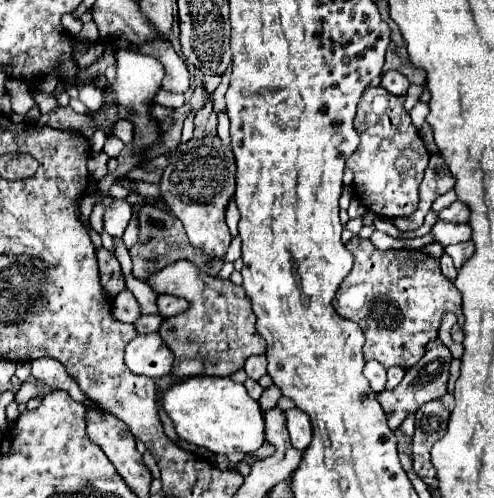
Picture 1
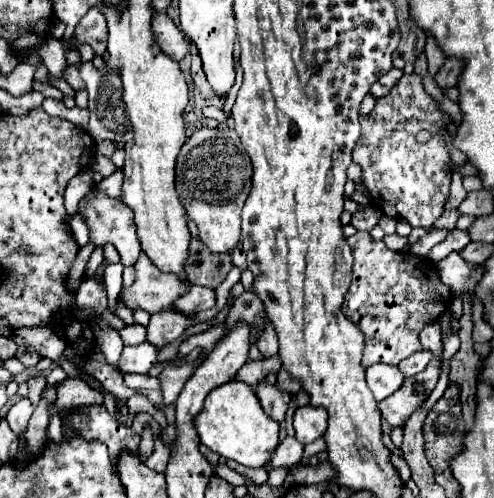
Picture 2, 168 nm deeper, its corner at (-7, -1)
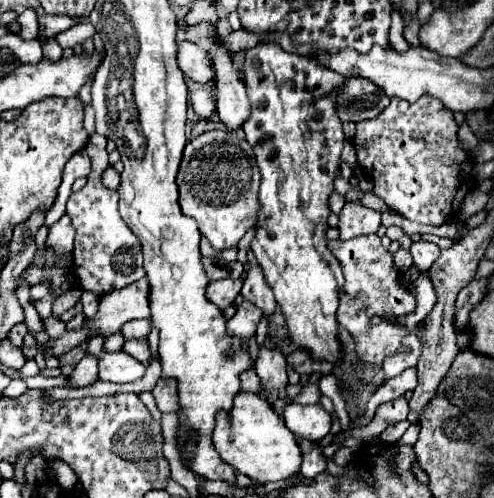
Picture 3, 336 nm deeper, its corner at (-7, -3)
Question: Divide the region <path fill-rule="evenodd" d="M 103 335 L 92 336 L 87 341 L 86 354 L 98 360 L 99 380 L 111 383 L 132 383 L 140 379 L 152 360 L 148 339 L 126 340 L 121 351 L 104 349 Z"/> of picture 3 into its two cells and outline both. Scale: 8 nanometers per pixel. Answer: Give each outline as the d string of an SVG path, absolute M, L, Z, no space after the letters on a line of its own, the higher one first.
M103 335L92 336L87 341L86 354L98 360L99 380L111 383L132 383L140 379L146 371L145 363L134 359L124 351L109 352L104 349Z
M146 338L126 340L121 350L132 355L134 359L145 363L146 366L152 360L152 353Z

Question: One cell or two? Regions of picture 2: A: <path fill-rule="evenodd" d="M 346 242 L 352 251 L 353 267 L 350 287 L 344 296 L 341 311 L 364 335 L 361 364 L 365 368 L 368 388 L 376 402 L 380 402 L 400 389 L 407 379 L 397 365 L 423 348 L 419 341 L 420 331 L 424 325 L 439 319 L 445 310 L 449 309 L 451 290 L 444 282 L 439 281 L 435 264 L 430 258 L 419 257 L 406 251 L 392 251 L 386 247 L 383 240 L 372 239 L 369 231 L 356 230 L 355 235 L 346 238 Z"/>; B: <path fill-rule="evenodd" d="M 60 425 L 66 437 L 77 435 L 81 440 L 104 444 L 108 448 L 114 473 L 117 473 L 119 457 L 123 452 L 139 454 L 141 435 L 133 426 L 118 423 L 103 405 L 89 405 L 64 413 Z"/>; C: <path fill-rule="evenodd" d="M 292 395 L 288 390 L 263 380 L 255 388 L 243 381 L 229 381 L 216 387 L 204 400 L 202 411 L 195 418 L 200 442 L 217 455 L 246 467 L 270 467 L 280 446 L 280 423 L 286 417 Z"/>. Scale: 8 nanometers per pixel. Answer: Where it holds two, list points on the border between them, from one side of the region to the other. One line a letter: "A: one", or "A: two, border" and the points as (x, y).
A: two, border (396, 366), (377, 362), (365, 368)
B: one
C: two, border (255, 388), (254, 392), (261, 408), (279, 423)

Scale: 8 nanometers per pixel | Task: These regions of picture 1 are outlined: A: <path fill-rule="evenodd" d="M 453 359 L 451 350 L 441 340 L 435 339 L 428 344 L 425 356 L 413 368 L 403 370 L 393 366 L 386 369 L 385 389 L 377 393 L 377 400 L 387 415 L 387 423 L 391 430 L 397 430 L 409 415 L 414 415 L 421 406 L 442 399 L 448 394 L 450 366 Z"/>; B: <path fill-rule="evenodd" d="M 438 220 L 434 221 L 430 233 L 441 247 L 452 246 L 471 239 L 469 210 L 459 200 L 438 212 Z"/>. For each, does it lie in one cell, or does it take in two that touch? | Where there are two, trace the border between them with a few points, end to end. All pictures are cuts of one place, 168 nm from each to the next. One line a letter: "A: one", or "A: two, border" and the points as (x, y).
A: two, border (406, 370), (397, 385), (391, 389), (384, 389)
B: two, border (438, 219), (453, 222), (467, 223)

